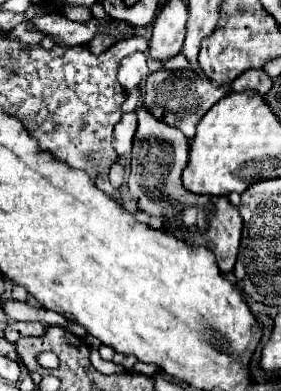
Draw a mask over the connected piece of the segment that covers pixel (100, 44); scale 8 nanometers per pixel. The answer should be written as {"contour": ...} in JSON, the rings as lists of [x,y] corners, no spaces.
{"contour":[[[97,35],[93,37],[93,41],[89,41],[89,49],[93,49],[93,53],[101,53],[107,47],[111,47],[115,43],[115,39],[109,39],[109,35]]]}

